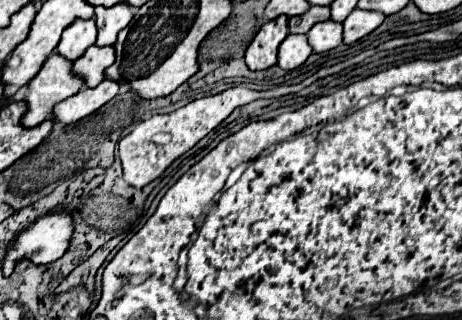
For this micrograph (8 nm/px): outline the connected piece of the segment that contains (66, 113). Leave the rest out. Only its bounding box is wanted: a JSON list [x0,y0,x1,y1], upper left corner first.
[52,78,120,124]

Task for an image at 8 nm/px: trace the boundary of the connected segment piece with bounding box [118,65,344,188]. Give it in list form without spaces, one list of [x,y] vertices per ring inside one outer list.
[[[344,66],[322,67],[315,74],[307,77],[298,84],[281,84],[269,90],[250,90],[246,86],[232,86],[220,94],[198,98],[188,102],[186,106],[170,112],[170,114],[154,114],[140,122],[130,134],[126,134],[118,144],[120,144],[120,160],[123,168],[123,177],[128,184],[142,188],[154,178],[158,178],[178,156],[182,156],[186,150],[190,150],[202,136],[206,136],[210,130],[214,130],[234,108],[248,104],[252,100],[278,98],[288,94],[298,92],[300,88],[312,84],[318,78],[324,78],[328,74],[340,72]]]

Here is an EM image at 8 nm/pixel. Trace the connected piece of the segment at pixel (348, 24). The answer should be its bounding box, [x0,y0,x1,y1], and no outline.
[344,8,384,44]

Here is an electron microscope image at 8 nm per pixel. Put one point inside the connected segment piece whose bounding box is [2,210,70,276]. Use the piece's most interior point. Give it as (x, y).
(43, 242)

